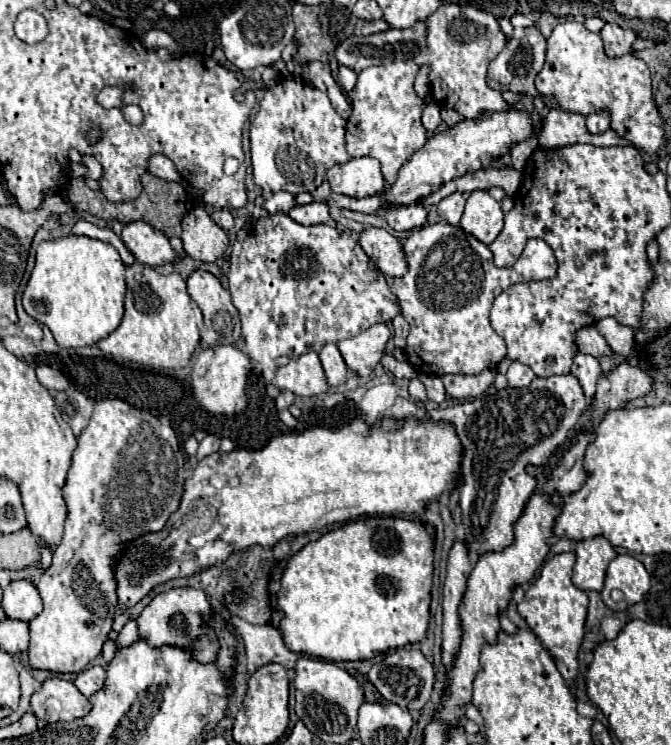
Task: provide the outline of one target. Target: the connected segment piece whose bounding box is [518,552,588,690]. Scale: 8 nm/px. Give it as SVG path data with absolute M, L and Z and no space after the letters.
M564 552L552 556L540 570L540 576L526 590L524 600L518 604L520 616L524 616L528 628L538 636L542 646L550 652L556 668L568 674L568 688L574 690L578 678L578 650L584 640L584 622L588 614L588 596L572 584L572 568L576 556L574 552Z

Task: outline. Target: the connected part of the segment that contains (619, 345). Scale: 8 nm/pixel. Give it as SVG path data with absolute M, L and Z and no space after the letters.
M602 318L602 320L598 320L596 322L596 328L606 338L606 342L610 344L610 348L614 352L622 354L624 358L636 358L636 350L634 350L634 328L622 326L614 318Z

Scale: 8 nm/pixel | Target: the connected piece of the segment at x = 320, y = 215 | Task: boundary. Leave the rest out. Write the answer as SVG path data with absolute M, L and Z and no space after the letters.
M312 202L306 206L294 206L288 216L304 226L314 226L314 224L328 224L334 226L334 220L328 214L328 206L324 202Z

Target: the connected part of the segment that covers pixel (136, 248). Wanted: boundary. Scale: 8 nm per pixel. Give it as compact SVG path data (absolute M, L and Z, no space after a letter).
M142 220L126 224L122 230L122 240L128 246L128 250L136 256L136 260L148 266L178 262L178 254L172 250L168 238Z

